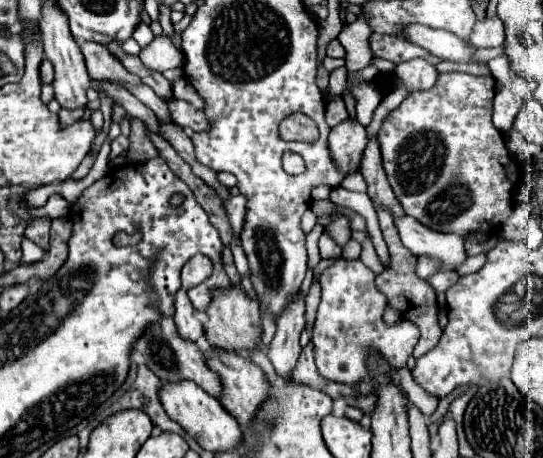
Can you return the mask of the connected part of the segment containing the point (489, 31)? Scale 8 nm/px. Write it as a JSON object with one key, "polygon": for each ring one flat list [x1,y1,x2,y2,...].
{"polygon":[[496,16,496,18,484,18,484,20,476,22,470,40,478,48,502,46,502,42,504,42,504,26,502,26,500,18]]}

